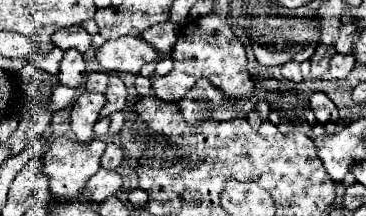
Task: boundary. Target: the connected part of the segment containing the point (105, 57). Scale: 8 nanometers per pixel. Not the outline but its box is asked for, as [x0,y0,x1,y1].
[95,37,155,75]

